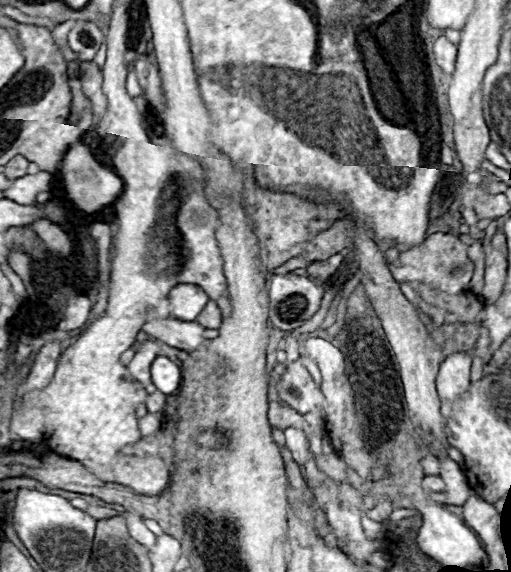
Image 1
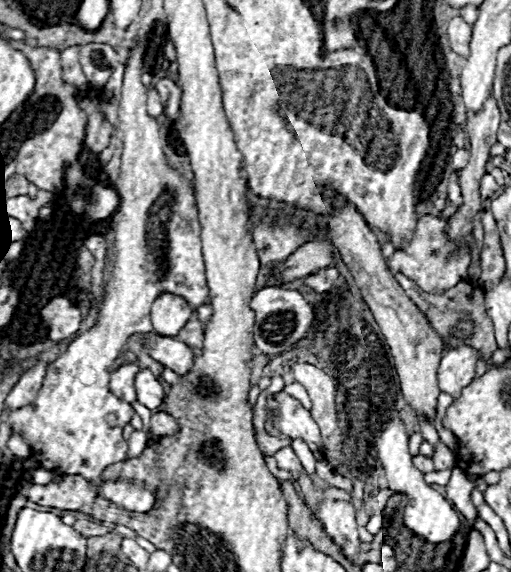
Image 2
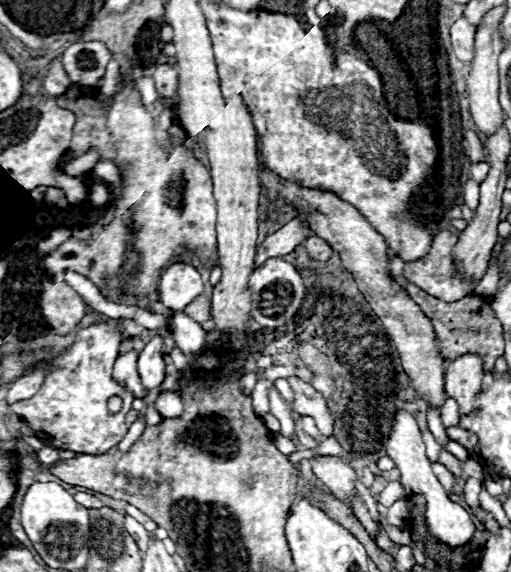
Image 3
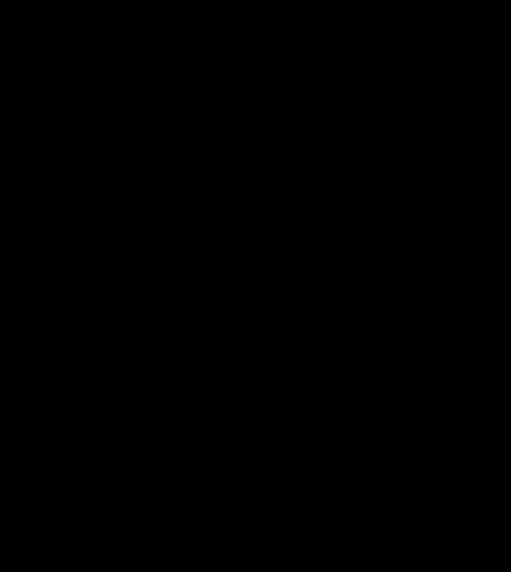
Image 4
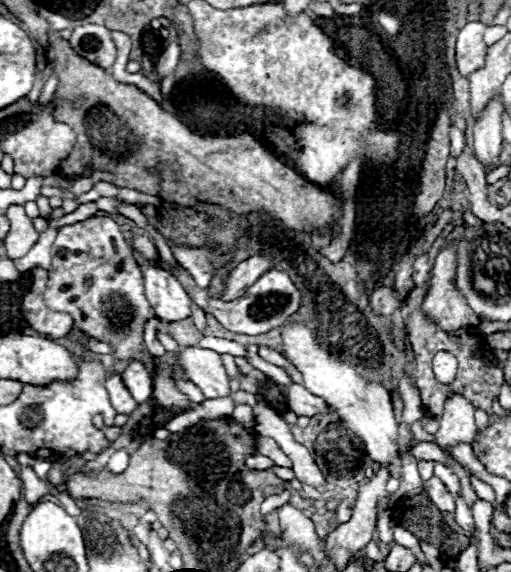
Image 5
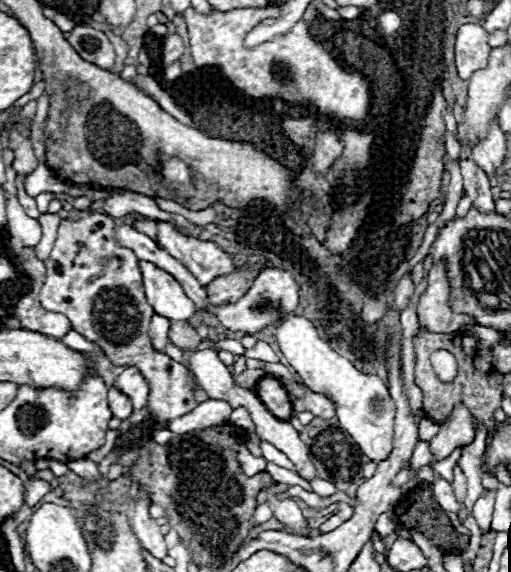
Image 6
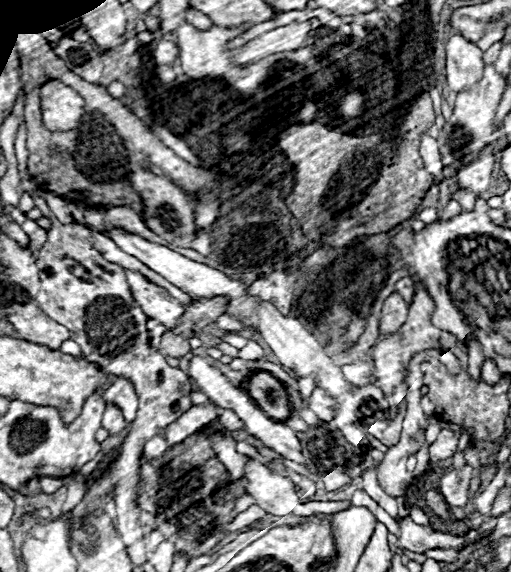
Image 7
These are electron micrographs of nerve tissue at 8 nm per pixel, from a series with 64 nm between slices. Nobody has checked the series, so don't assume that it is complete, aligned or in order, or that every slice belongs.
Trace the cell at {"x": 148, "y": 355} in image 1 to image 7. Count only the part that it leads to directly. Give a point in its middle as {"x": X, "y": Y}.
{"x": 111, "y": 420}

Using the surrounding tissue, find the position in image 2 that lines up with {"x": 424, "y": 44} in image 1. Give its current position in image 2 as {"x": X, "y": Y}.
{"x": 436, "y": 27}

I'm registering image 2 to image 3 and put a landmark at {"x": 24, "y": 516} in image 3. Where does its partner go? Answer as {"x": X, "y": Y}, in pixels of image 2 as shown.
{"x": 19, "y": 549}

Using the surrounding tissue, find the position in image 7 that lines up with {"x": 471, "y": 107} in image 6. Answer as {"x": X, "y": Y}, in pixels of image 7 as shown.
{"x": 461, "y": 117}

